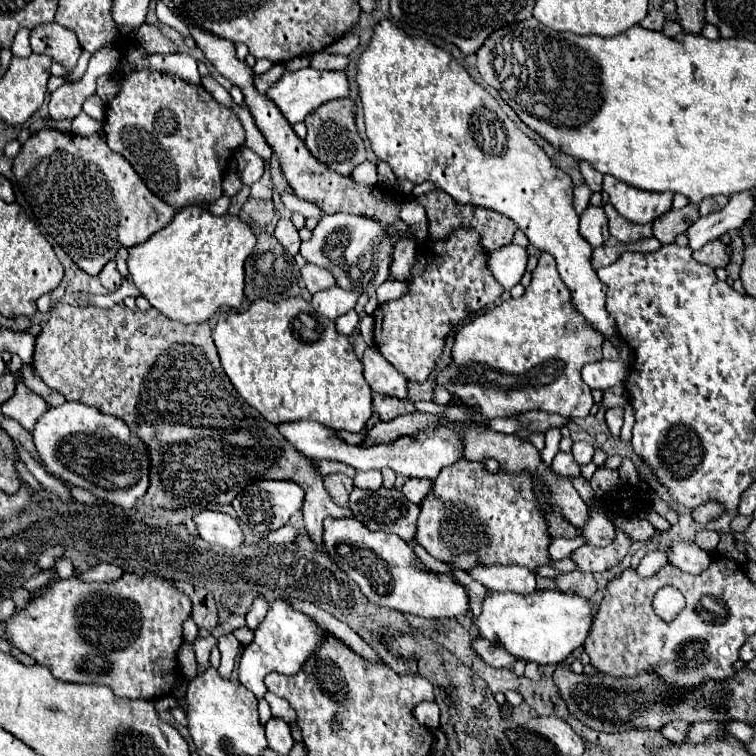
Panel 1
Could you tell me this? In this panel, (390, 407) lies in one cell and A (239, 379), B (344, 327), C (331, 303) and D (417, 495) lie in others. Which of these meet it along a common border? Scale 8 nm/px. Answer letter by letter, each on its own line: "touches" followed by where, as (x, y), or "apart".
A: touches (371, 403)
B: apart
C: apart
D: apart

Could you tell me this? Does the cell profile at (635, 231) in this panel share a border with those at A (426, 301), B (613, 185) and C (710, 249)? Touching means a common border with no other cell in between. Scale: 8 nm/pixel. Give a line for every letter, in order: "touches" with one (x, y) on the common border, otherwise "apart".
A: apart
B: touches (625, 217)
C: apart

